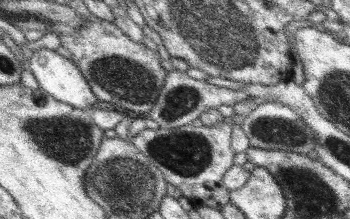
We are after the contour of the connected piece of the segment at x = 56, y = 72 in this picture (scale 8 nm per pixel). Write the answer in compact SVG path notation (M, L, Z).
M55 50L30 52L26 63L39 89L52 98L82 110L99 101L78 66Z

